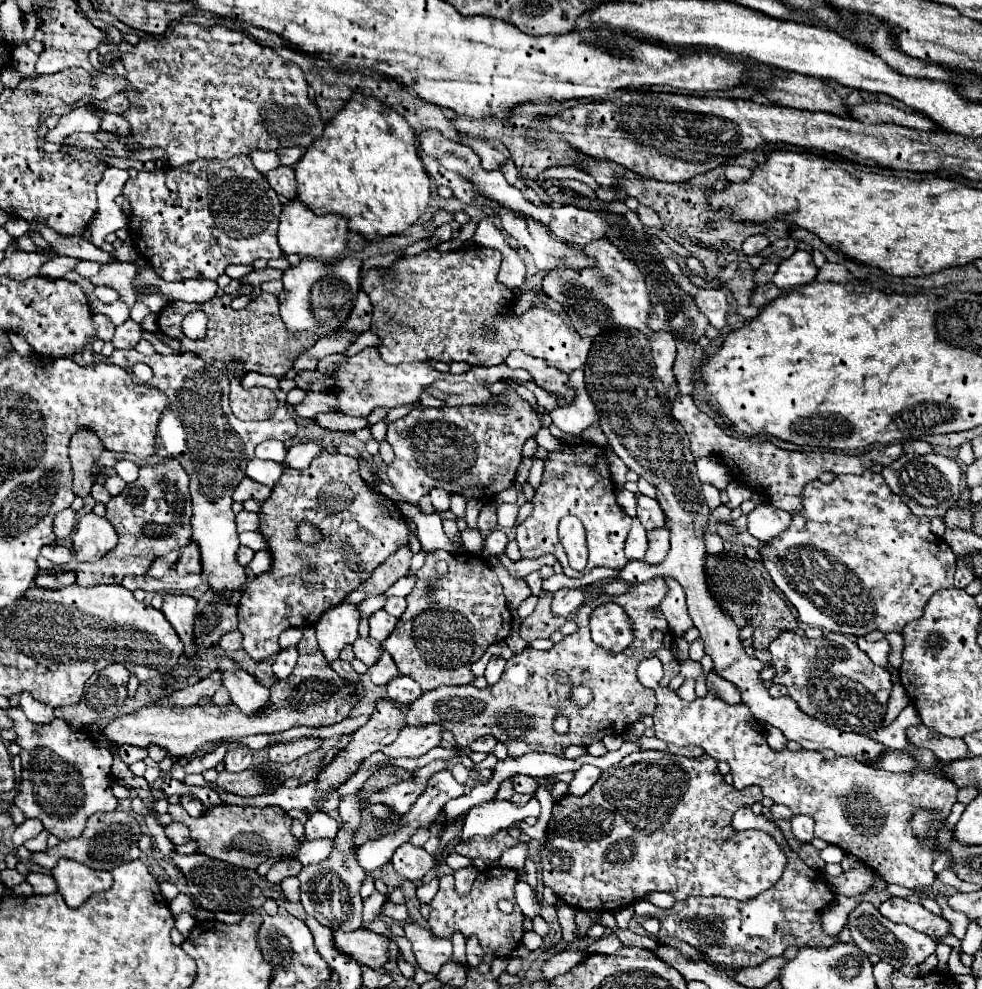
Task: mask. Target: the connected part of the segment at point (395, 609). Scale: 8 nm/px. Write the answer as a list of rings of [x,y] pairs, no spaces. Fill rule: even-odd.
[[[390,597],[390,599],[386,601],[384,609],[386,609],[390,615],[400,617],[400,615],[404,613],[404,609],[406,609],[406,601],[404,601],[404,597]]]

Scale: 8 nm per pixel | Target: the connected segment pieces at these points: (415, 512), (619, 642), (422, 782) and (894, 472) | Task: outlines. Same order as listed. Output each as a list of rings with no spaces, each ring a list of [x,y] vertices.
[[[397,504],[404,517],[412,518],[416,523],[416,535],[420,541],[420,551],[412,557],[412,565],[410,565],[410,573],[416,573],[422,565],[424,559],[428,557],[428,553],[438,551],[438,549],[450,549],[452,553],[456,553],[456,549],[452,547],[450,539],[446,537],[444,529],[442,529],[442,519],[438,517],[438,513],[434,515],[424,515],[420,509],[417,509],[412,504]]]
[[[618,603],[598,605],[590,615],[592,641],[608,651],[624,651],[634,639],[632,621]]]
[[[432,761],[432,763],[428,763],[426,767],[422,767],[422,769],[418,769],[414,773],[416,775],[414,781],[402,781],[402,783],[384,787],[384,789],[370,791],[368,797],[366,797],[366,801],[368,803],[386,803],[398,815],[404,815],[404,813],[410,811],[410,807],[416,803],[416,799],[424,791],[428,777],[432,773],[436,773],[436,771],[442,771],[442,769],[446,769],[444,761]]]
[[[902,455],[900,459],[892,461],[882,469],[882,477],[886,479],[886,485],[892,493],[896,493],[914,515],[926,515],[926,517],[944,517],[948,509],[956,505],[960,499],[960,479],[962,469],[956,461],[944,457],[944,455]]]

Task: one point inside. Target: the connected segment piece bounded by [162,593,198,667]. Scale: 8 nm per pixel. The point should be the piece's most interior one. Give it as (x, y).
(180, 610)

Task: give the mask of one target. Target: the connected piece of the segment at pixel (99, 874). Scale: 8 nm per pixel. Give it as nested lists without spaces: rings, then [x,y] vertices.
[[[60,859],[52,869],[52,875],[58,883],[58,893],[70,907],[78,907],[94,893],[102,893],[112,887],[112,875],[108,871],[90,869],[72,859]]]

